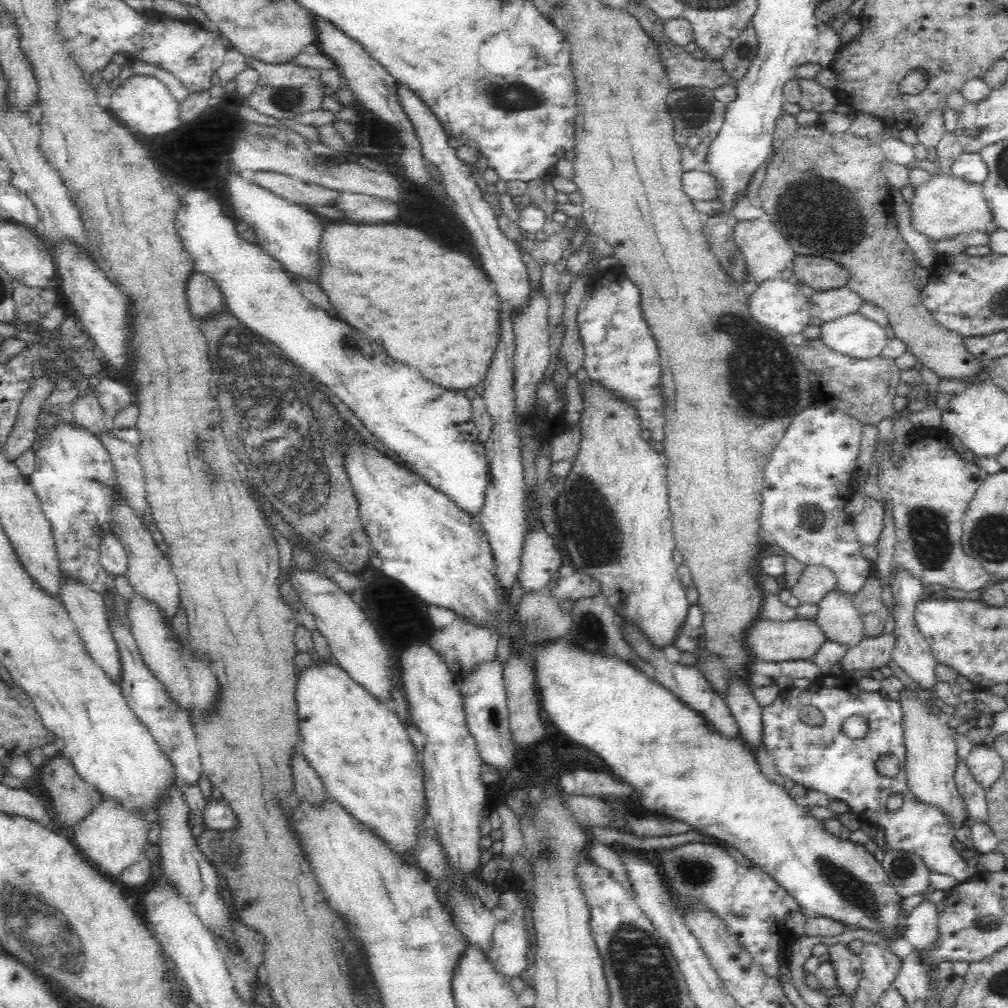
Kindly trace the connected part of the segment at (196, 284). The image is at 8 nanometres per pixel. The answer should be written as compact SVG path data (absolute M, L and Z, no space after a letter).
M192 272L186 290L192 314L201 320L208 320L227 312L231 314L218 285L200 272Z

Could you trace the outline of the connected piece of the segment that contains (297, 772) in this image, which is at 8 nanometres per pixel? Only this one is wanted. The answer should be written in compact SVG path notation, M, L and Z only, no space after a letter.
M300 752L290 754L290 772L292 772L292 782L294 782L294 792L299 798L311 803L324 800L326 794L323 793L323 782L310 766L308 759Z

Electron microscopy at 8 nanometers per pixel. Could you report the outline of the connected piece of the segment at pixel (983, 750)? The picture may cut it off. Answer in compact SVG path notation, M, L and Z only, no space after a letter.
M976 745L965 758L969 773L986 791L1002 776L1005 768L1000 755L991 747Z

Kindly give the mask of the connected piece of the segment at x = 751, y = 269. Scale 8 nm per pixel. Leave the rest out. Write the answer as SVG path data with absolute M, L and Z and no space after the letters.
M766 218L742 220L736 223L733 238L746 259L748 282L760 284L762 281L776 278L788 266L792 265L795 252L790 243L780 234L773 223Z

